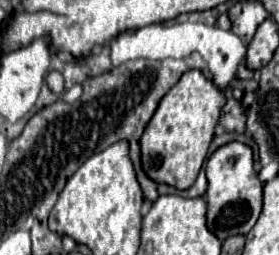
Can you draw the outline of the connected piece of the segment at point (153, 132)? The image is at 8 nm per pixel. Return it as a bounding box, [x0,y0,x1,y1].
[141,70,225,190]

